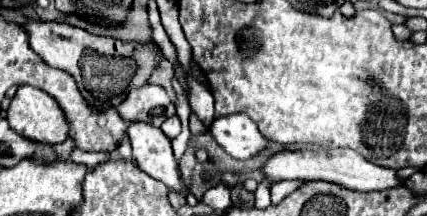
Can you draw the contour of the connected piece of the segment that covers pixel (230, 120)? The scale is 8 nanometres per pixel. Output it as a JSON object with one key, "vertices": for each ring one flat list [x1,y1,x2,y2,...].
{"vertices":[[229,114,215,118,209,132,237,160,251,158,267,144,267,138,245,114]]}

